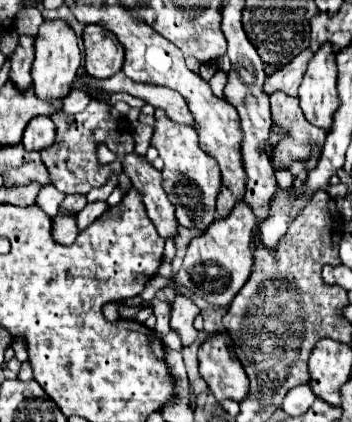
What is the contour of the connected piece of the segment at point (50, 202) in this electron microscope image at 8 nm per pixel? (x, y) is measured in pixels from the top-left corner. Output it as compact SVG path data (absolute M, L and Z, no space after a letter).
M46 185L46 187L40 189L40 193L38 193L38 197L36 197L36 203L38 203L50 217L56 217L58 207L60 207L60 203L64 201L64 197L66 197L66 193L54 189L52 185Z

